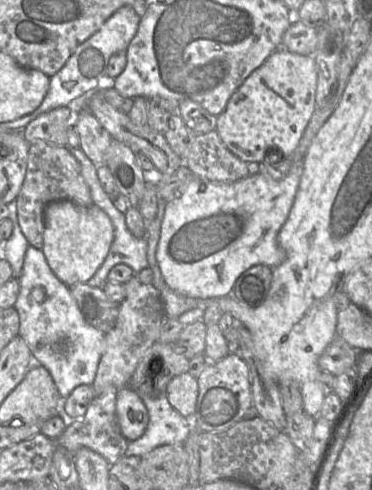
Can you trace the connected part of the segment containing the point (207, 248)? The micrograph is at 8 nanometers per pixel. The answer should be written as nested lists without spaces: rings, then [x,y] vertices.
[[[293,164],[290,173],[281,180],[272,180],[259,173],[240,180],[219,183],[194,177],[179,198],[166,202],[156,260],[164,283],[174,292],[198,299],[213,299],[231,295],[238,277],[257,264],[276,267],[286,255],[277,242],[277,234],[288,218],[298,190],[301,164]]]

